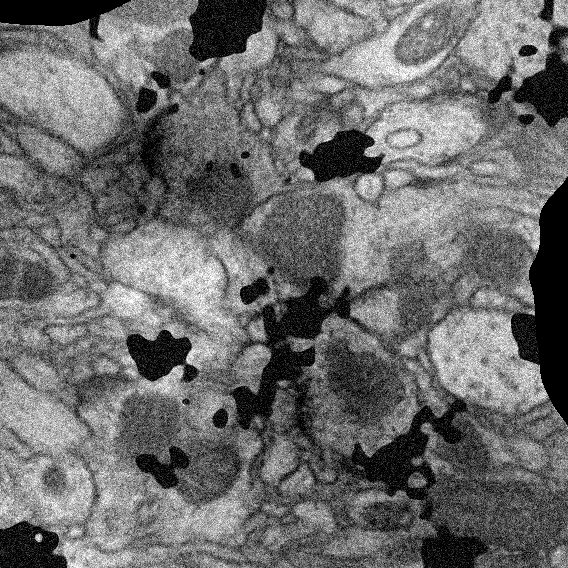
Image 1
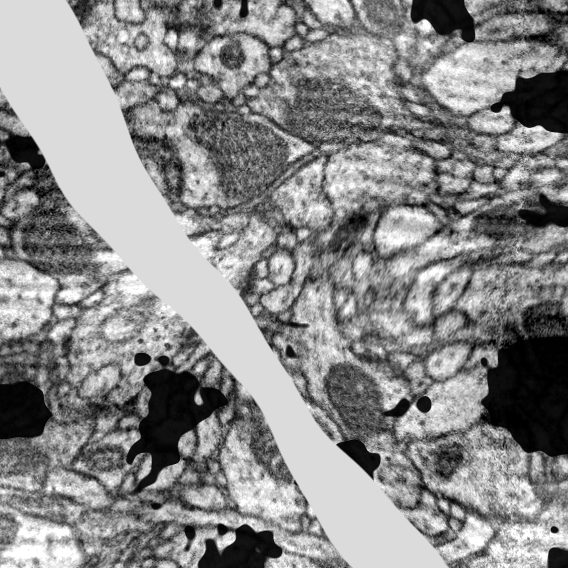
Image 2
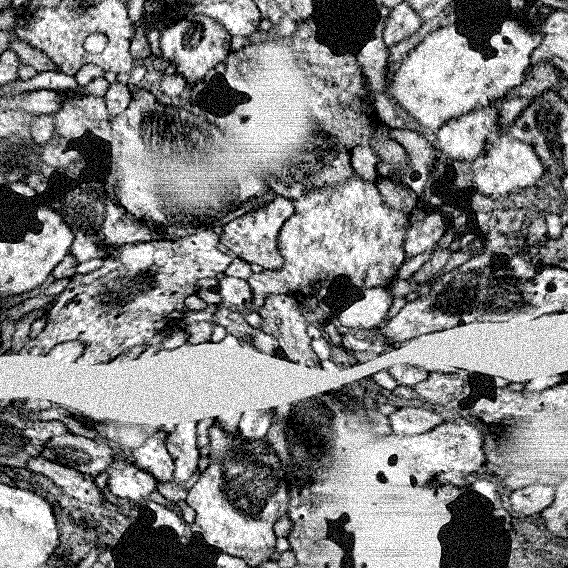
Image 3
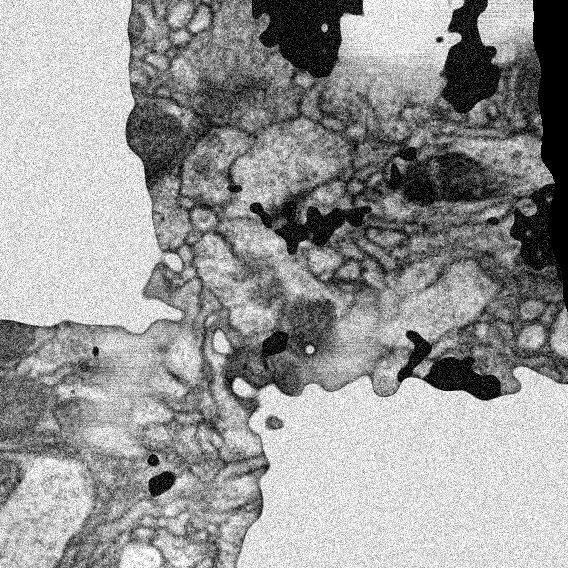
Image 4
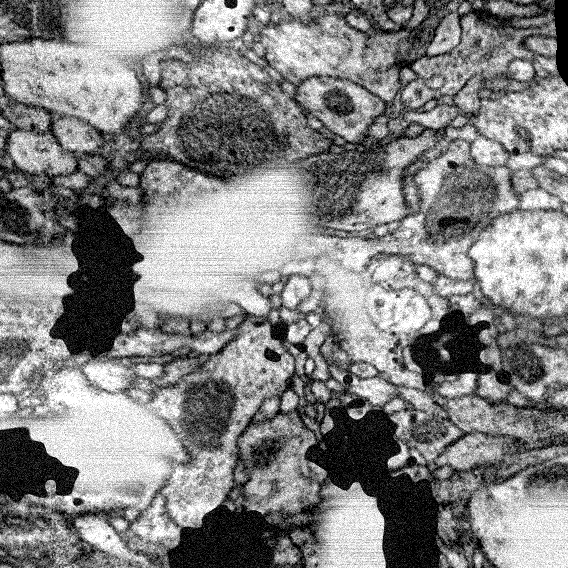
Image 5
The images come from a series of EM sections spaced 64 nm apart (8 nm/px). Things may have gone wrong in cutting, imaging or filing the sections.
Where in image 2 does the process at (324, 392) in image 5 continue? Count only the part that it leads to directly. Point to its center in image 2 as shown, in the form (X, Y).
(214, 373)

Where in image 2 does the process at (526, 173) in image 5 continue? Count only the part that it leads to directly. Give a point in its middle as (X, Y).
(0, 235)

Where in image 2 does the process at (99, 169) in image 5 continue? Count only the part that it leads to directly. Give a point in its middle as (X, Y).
(485, 143)

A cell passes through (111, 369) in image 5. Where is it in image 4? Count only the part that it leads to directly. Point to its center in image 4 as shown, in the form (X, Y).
(417, 275)

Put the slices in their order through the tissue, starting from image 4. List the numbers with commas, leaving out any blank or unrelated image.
4, 1, 3, 2, 5

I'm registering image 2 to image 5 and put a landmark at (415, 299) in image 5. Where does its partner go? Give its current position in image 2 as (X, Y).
(105, 316)

